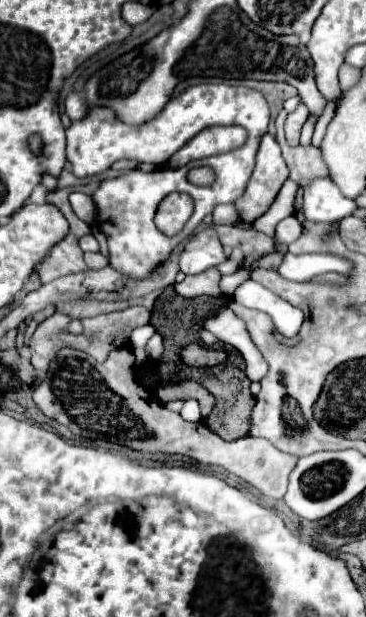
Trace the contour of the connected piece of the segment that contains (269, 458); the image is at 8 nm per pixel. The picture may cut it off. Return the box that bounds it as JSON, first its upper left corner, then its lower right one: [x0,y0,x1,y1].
[33,348,297,500]

